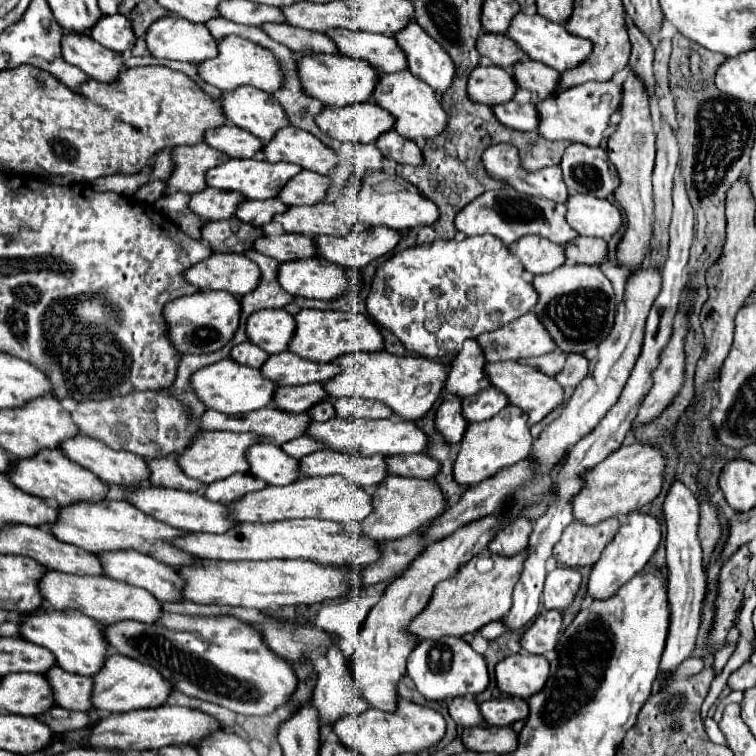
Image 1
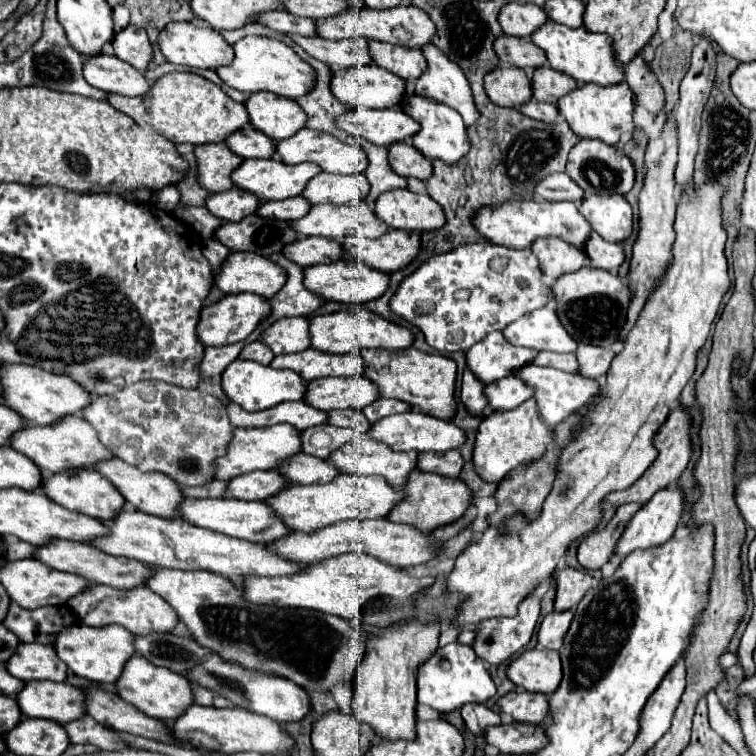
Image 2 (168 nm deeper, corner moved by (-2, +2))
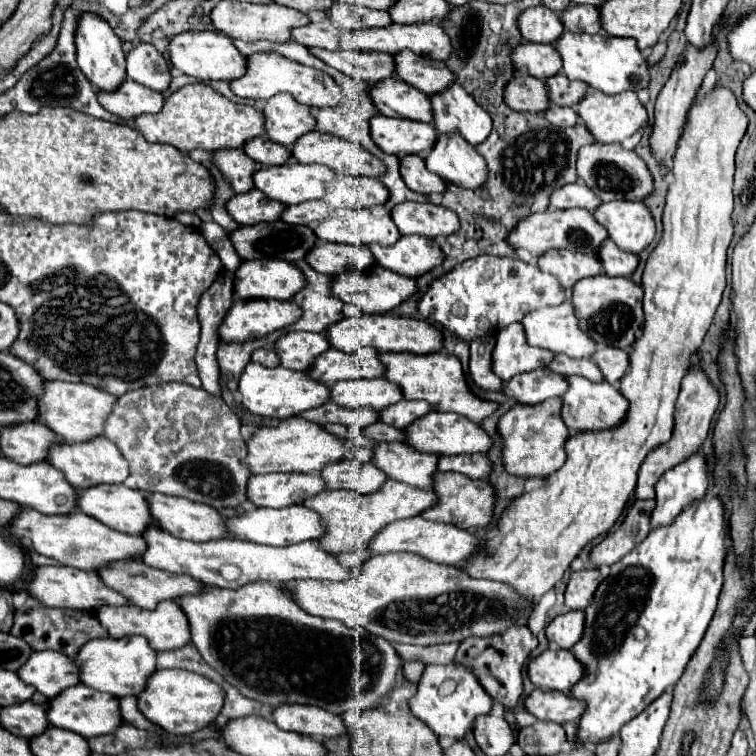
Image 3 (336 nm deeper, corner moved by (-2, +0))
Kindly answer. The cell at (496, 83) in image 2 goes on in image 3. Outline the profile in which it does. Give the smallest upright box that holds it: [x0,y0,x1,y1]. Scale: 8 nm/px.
[504,76,550,112]

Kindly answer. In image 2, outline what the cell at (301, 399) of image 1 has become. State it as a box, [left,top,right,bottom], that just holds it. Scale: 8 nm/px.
[304,376,378,412]

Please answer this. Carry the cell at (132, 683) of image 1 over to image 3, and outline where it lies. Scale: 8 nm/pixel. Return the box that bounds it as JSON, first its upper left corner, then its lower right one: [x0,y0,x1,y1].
[138,670,226,736]

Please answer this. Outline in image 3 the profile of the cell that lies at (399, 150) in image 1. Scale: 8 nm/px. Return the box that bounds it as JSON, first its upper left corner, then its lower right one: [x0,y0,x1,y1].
[400,156,446,194]

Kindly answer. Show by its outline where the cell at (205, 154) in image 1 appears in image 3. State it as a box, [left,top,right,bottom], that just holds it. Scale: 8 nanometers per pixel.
[212,148,262,194]

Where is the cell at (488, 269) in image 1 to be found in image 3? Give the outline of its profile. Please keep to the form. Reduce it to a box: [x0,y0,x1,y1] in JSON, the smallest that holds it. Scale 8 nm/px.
[418,254,564,342]

